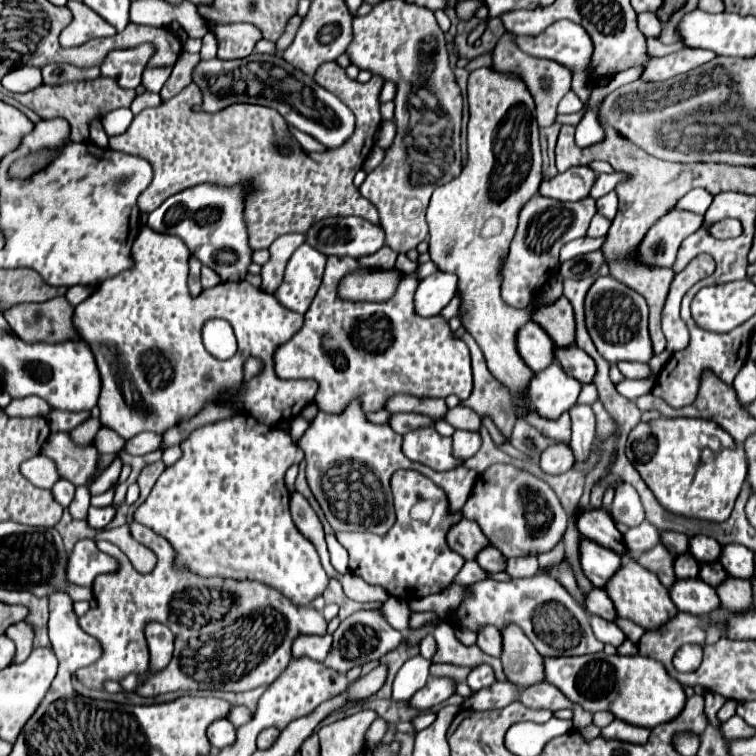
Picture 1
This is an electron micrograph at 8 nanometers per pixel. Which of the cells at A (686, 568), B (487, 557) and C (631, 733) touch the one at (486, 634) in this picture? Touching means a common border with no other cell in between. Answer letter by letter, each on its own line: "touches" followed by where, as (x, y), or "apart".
A: apart
B: apart
C: apart

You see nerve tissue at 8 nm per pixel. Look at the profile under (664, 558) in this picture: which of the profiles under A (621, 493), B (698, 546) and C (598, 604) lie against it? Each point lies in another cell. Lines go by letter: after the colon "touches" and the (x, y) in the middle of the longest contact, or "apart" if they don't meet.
A: apart
B: apart
C: apart

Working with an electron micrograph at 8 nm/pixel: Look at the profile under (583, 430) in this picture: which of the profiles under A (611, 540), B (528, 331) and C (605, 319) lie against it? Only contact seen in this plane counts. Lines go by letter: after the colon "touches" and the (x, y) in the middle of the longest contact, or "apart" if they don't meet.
A: apart
B: apart
C: apart

